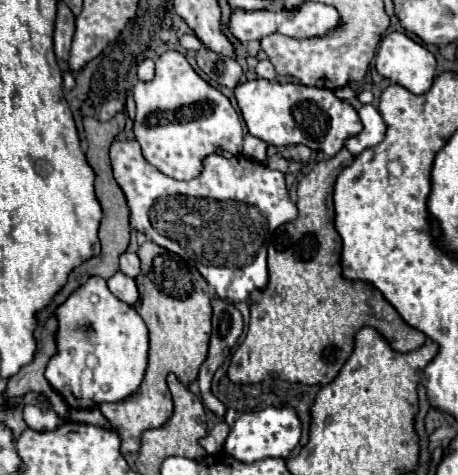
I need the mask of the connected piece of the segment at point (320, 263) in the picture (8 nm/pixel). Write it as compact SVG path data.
M346 148L336 154L336 158L318 162L316 168L306 174L298 184L298 216L292 224L280 226L272 242L268 244L268 272L270 280L266 290L254 296L254 304L250 306L250 326L244 342L232 356L228 376L232 382L254 384L264 380L268 374L276 374L286 382L300 382L300 384L330 384L344 362L350 358L350 348L354 344L354 336L360 328L372 326L378 328L380 334L392 344L398 352L410 352L424 344L426 334L408 326L404 320L400 324L400 314L396 308L376 290L370 282L362 280L346 280L340 268L340 252L342 240L334 226L334 204L332 204L332 190L338 174L354 162L354 154Z

